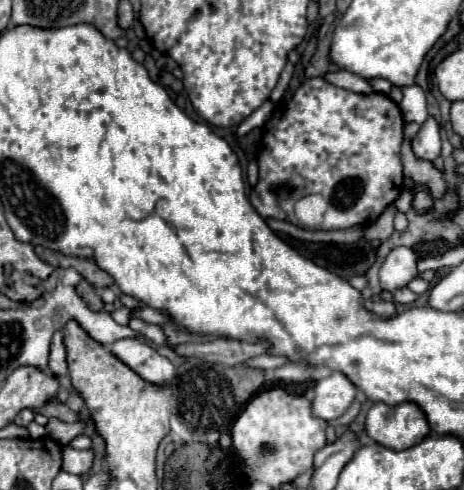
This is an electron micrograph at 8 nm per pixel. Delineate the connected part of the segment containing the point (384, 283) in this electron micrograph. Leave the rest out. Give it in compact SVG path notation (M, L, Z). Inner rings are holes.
M395 247L379 271L381 287L387 291L397 291L417 277L417 255L409 247Z

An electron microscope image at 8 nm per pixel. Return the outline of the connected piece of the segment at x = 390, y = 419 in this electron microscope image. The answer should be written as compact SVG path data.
M375 403L367 413L365 431L375 443L393 451L405 451L407 447L419 445L429 435L429 425L423 411L415 403L401 403L395 407L385 405L385 403Z

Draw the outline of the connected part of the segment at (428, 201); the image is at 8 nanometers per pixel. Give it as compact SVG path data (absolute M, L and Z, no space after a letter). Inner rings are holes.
M407 187L407 191L413 191L413 209L423 215L429 209L433 209L433 199L429 197L427 191L417 191L415 187Z

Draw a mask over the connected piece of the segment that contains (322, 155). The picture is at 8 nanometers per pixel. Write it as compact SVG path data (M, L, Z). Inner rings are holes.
M319 77L307 79L289 101L273 109L273 115L265 123L263 149L259 153L259 181L251 191L253 207L261 217L297 223L297 217L293 213L295 201L307 193L321 193L329 201L329 209L319 229L339 231L373 223L383 213L383 209L393 203L403 191L403 171L399 159L403 127L405 121L401 109L387 95L359 95L335 87Z

